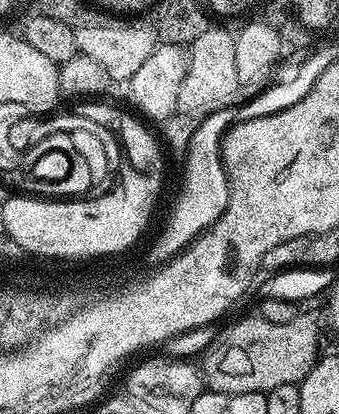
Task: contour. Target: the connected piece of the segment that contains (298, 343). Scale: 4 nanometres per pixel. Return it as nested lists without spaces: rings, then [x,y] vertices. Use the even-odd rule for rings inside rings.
[[[304,312],[296,313],[290,324],[270,324],[270,320],[253,316],[226,327],[213,337],[199,363],[205,387],[223,394],[263,394],[282,384],[299,384],[321,357],[320,328],[321,323]]]

